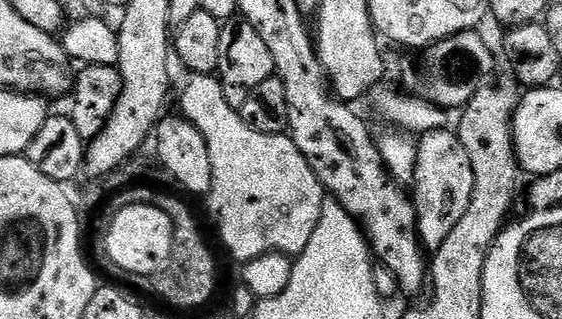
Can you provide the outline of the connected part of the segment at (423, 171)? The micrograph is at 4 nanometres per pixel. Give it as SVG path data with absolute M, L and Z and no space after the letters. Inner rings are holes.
M449 128L421 134L417 146L412 200L418 213L418 239L423 250L433 251L440 247L440 243L444 243L444 239L448 239L448 235L452 235L456 223L464 219L468 203L472 203L472 163L468 163L468 155L464 152L457 132Z

